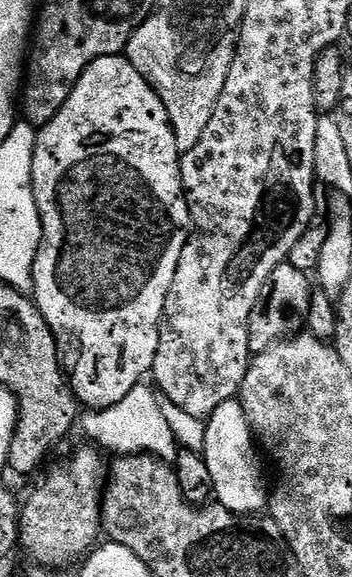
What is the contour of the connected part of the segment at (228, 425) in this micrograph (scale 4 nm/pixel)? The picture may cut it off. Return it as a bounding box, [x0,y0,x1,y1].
[203,398,267,515]

